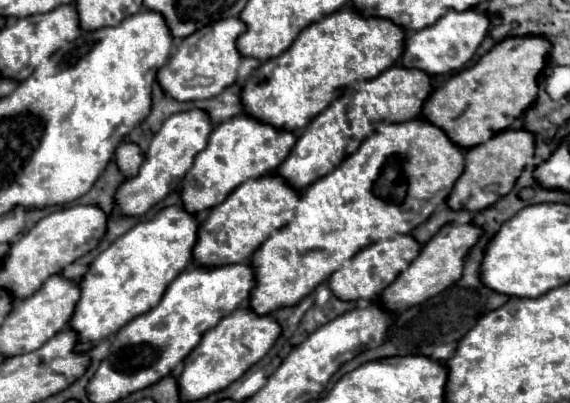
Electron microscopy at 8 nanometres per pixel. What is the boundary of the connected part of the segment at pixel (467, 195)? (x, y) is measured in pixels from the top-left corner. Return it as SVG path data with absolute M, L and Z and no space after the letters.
M506 129L486 141L484 145L476 145L466 153L466 165L460 181L454 185L448 205L452 209L470 209L470 211L484 211L492 207L500 197L508 195L514 183L520 177L520 171L534 159L534 133L528 129Z

